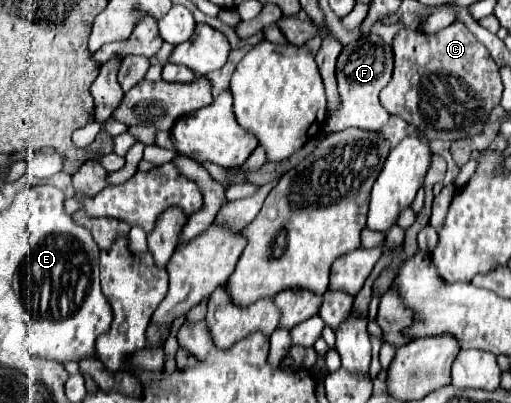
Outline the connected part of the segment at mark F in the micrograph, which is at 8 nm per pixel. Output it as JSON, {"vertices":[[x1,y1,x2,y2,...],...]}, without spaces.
{"vertices":[[369,34,365,38,347,44,337,58,337,82,341,94,341,108,327,118,323,130,331,134,355,126,355,128,379,132,391,118,391,114,387,114,387,110,379,102,379,92,383,90,383,86,387,86,391,74,393,74,393,50,379,36]]}

